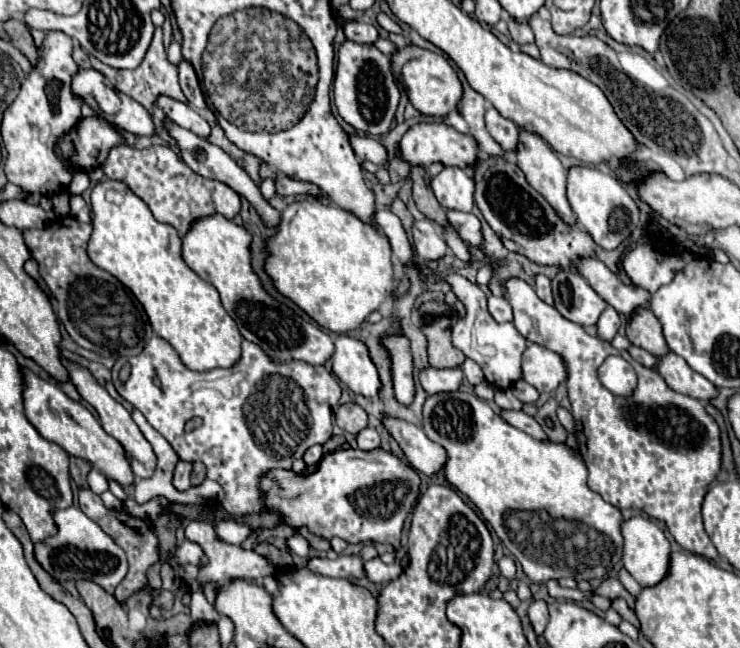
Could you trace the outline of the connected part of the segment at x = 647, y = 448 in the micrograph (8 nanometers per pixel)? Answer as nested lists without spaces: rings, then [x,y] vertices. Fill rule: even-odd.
[[[518,277],[506,279],[504,299],[512,305],[514,325],[522,337],[544,345],[566,361],[566,385],[576,419],[578,451],[590,471],[588,487],[618,509],[638,509],[648,517],[664,521],[676,543],[686,551],[718,559],[700,515],[704,493],[722,469],[720,431],[716,421],[704,411],[704,405],[698,399],[670,391],[658,371],[642,367],[628,351],[614,351],[608,341],[590,337],[578,323],[564,319],[526,281]],[[610,355],[624,357],[636,369],[638,389],[632,397],[614,397],[600,385],[596,369]]]

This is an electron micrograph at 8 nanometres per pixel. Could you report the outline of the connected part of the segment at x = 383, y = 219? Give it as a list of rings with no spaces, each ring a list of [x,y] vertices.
[[[378,209],[378,211],[374,213],[374,221],[376,221],[376,225],[380,227],[380,231],[388,237],[394,255],[396,255],[404,265],[408,265],[410,259],[412,259],[412,247],[410,247],[410,243],[408,243],[408,237],[406,237],[406,233],[404,233],[404,227],[402,227],[400,219],[398,219],[390,209]]]

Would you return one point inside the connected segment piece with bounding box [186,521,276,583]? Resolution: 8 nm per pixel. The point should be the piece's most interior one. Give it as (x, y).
(225, 562)

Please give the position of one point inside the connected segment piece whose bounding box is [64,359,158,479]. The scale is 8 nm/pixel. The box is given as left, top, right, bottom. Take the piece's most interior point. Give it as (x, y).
(115, 419)

